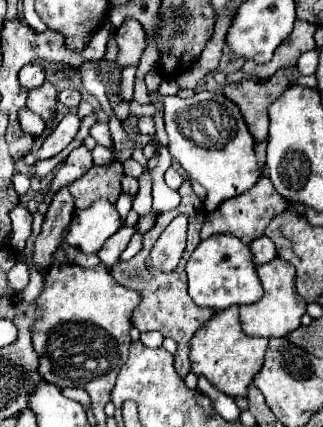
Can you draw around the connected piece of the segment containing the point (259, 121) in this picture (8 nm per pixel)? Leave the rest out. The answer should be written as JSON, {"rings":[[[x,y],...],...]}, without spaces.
{"rings":[[[280,69],[272,79],[266,81],[244,79],[240,83],[226,85],[222,93],[226,99],[238,105],[254,141],[262,143],[268,137],[268,105],[276,101],[288,85],[290,85],[288,69]]]}

